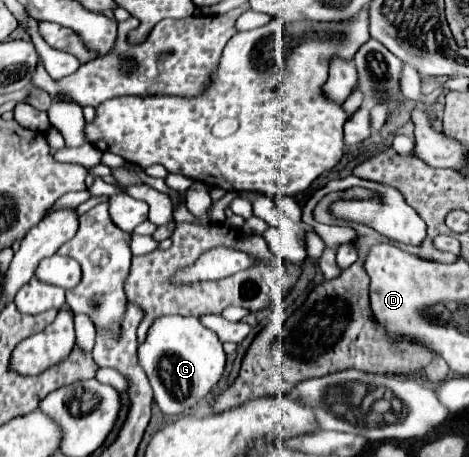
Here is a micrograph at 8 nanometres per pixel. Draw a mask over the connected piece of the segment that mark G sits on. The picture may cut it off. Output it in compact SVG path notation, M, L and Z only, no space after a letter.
M165 316L153 322L147 340L139 346L139 362L147 372L157 406L163 414L175 416L191 412L217 386L225 372L227 356L217 334L205 328L199 318Z

